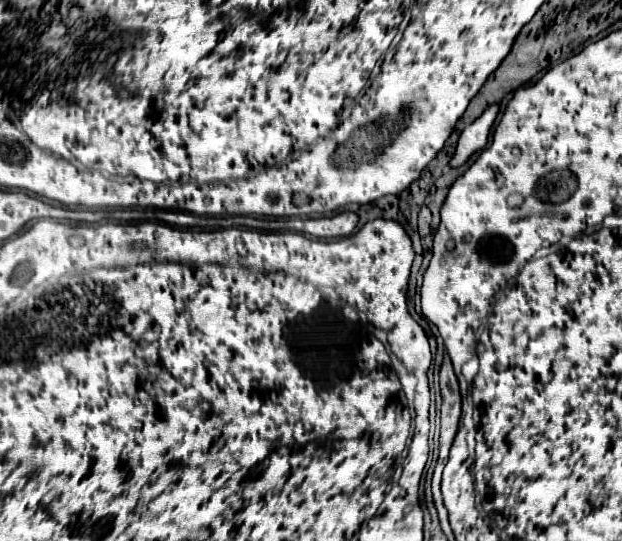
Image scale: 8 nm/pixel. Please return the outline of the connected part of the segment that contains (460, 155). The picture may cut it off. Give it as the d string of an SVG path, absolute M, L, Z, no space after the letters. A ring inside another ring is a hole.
M494 103L494 105L490 105L474 123L470 123L468 127L464 127L464 131L460 133L456 151L454 151L452 159L450 159L450 167L460 167L460 165L464 165L472 153L480 151L480 149L486 145L490 127L492 127L498 111L500 111L500 107Z

